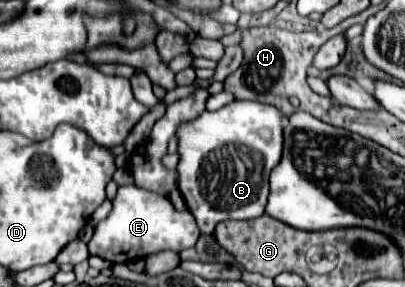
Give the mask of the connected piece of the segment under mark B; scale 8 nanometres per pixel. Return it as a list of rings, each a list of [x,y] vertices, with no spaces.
[[[232,101],[218,111],[204,111],[194,121],[178,129],[178,173],[182,173],[180,193],[194,215],[202,235],[212,235],[214,227],[226,219],[256,219],[264,215],[264,207],[270,191],[270,171],[280,163],[284,127],[282,113],[274,105],[262,105],[254,101]]]

